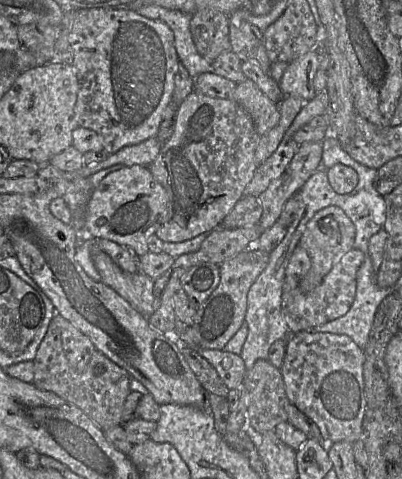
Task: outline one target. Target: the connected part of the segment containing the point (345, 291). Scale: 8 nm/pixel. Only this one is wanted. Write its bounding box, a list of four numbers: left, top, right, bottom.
[282,245,363,333]

